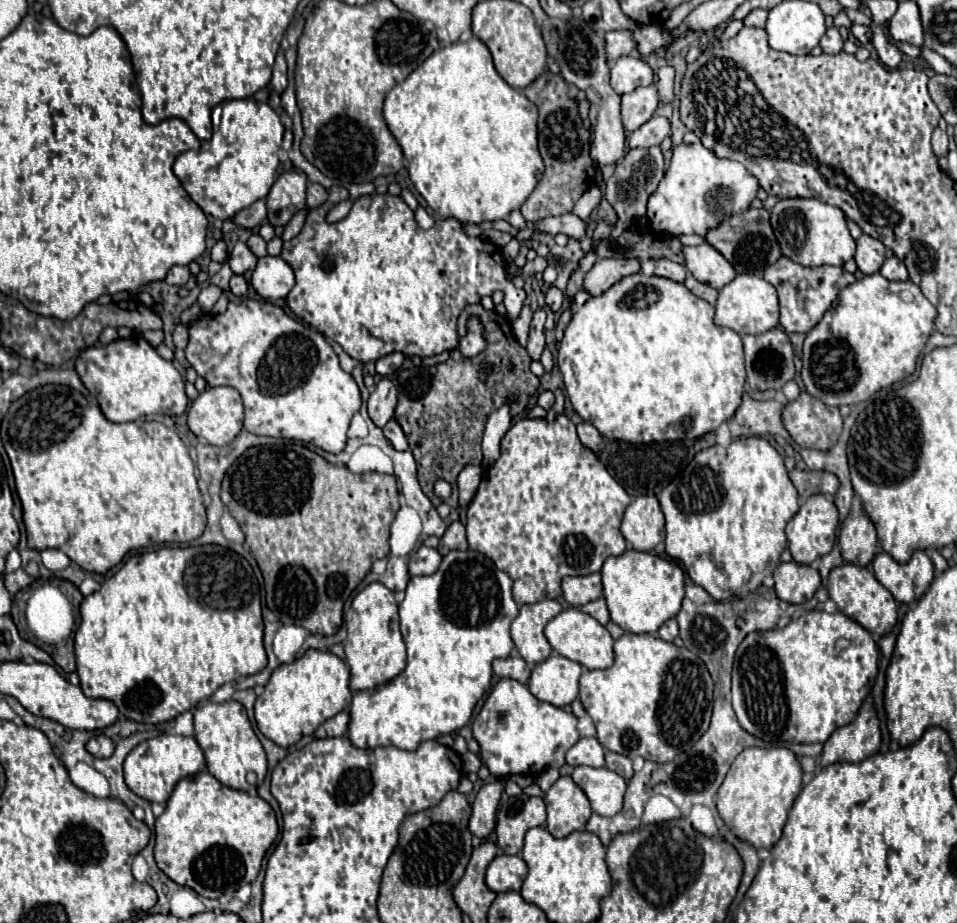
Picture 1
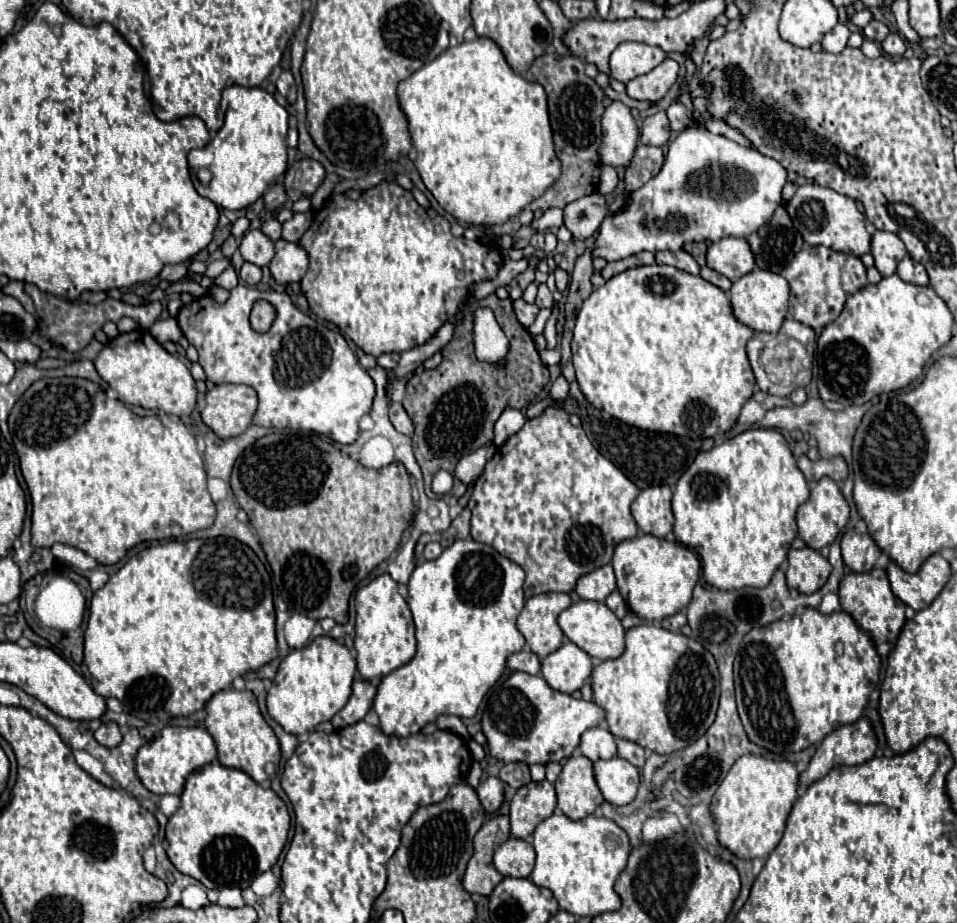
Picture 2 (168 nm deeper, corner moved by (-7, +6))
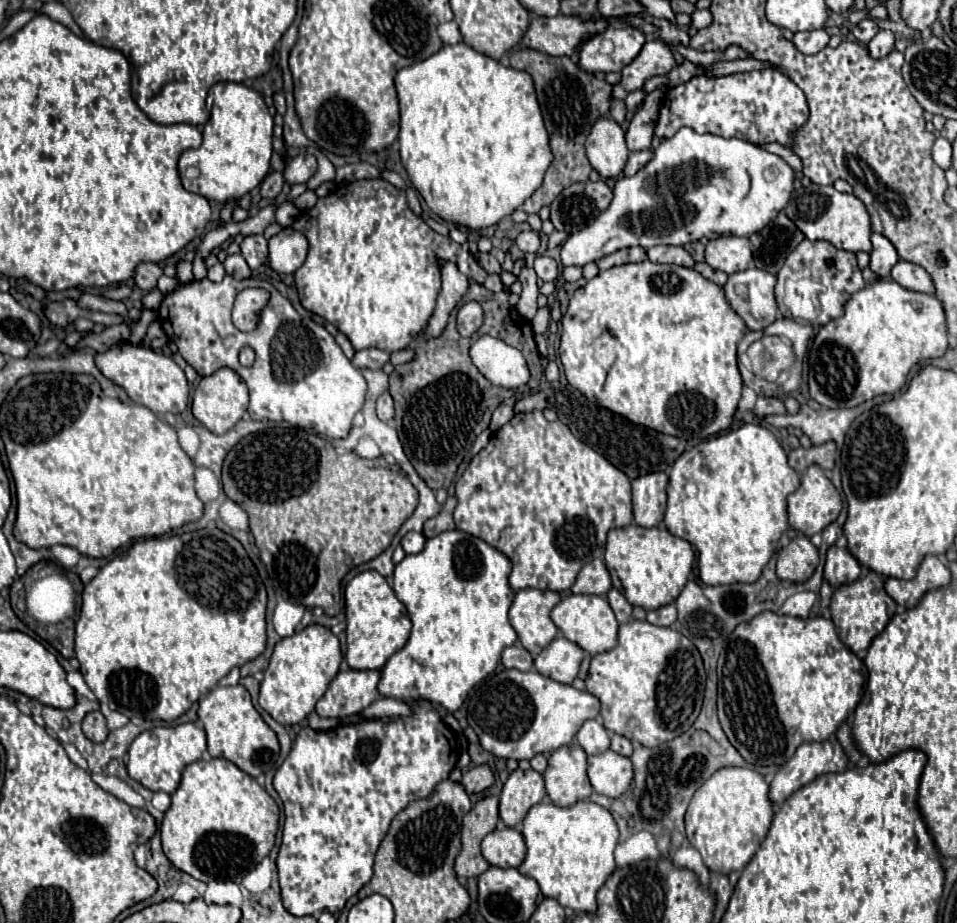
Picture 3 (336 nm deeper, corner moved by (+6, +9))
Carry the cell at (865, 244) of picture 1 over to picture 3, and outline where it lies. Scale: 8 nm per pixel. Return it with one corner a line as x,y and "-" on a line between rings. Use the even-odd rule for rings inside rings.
872,233
872,251
870,251
870,269
878,275
878,277
888,277
890,269
894,267
894,263
898,261
898,253
894,249
894,245
878,233

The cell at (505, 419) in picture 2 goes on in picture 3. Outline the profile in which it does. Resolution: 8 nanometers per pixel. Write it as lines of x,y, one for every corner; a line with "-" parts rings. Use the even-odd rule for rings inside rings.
500,405
494,413
492,413
492,421
490,421
490,431
498,431
504,423
508,423
514,417
514,411
510,405

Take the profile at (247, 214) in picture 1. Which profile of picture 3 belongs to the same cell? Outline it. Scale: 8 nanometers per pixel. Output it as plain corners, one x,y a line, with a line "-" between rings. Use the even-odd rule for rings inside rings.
270,173
260,185
260,195
266,199
274,199
282,191
282,185
284,185
282,173

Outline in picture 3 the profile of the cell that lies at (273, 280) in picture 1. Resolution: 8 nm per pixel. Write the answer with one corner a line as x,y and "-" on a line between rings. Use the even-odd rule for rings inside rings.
284,227
268,241
268,263
276,273
294,273
306,259
306,237
292,227

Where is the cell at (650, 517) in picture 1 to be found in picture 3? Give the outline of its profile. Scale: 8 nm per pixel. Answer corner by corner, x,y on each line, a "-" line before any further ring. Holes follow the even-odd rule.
648,473
632,481
634,521
640,527
658,527
666,509
666,473

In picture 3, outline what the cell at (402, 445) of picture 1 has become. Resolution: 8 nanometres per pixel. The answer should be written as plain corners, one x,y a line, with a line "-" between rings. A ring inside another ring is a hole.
382,393
376,401
376,411
382,421
390,421
394,417
394,401
388,393

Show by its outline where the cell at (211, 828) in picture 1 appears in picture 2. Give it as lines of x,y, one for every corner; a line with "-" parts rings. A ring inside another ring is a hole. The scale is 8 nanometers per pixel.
219,762
205,764
187,778
185,790
181,794
181,806
169,818
165,832
167,856
179,872
199,880
205,888
249,888
259,874
267,872
279,860
279,854
287,844
289,826
291,816
287,814
287,806
271,788
261,788
243,770
227,768

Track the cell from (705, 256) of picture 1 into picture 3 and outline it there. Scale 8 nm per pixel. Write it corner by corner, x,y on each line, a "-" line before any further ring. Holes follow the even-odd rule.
736,235
712,239
706,245
704,257
712,269
724,271
728,275
744,271
748,269
748,261
752,259
750,241
746,237
736,237

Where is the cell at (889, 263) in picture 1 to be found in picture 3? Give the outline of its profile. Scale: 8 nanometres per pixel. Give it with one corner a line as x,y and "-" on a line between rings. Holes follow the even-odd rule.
900,259
900,261
892,267
892,279
894,279
896,283
900,283
902,287
910,289
910,291
934,293
932,277
930,277
920,265
914,265
914,263
910,263
910,261

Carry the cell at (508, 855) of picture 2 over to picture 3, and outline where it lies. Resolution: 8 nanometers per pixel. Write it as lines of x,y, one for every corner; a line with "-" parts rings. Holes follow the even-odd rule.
500,825
484,837
482,855
494,867
520,867
526,857
526,845
516,829

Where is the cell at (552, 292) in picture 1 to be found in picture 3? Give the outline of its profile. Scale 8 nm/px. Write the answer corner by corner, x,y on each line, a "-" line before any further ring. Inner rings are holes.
536,257
534,271
542,281
554,281
558,277
558,265
552,257

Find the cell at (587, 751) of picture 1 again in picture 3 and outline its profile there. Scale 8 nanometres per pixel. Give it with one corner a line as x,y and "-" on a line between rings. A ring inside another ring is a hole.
590,719
586,721
578,735
576,735
576,741
578,745
586,751
586,755
598,755
598,753
604,753
608,747
610,747
610,737
608,737
608,731
604,729
604,725
596,719

